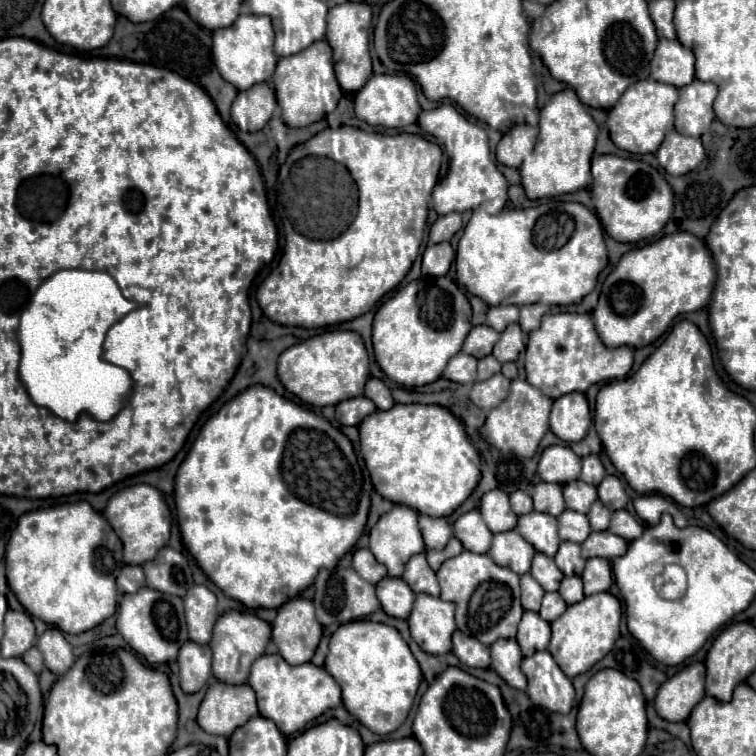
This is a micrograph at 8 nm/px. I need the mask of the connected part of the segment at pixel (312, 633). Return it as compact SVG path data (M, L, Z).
M303 597L287 601L273 621L273 643L291 665L307 663L321 639L321 623L315 619L313 603Z

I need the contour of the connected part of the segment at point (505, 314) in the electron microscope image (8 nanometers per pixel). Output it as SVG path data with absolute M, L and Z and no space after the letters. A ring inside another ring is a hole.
M507 305L507 307L489 307L487 311L487 325L497 329L499 333L515 323L519 319L519 307L517 305Z

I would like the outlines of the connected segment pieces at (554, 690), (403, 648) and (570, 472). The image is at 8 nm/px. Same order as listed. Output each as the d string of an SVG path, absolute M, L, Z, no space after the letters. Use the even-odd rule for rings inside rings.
M549 651L525 657L521 669L527 675L527 693L535 705L557 713L571 711L575 701L575 689L571 685L571 679L563 675Z
M369 619L345 623L331 635L325 669L343 691L345 709L379 735L395 731L407 719L421 683L421 669L401 633Z
M549 445L539 459L537 473L547 483L565 485L575 481L581 473L581 457L577 457L565 445Z

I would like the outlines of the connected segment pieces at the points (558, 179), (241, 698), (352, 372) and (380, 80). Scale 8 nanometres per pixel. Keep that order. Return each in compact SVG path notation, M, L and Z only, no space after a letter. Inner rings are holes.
M563 89L551 97L551 101L541 109L541 119L539 119L539 137L537 145L531 153L531 159L525 159L521 165L521 185L527 193L529 199L541 199L541 197L557 197L563 193L573 193L579 189L585 189L591 185L591 155L595 149L595 139L597 139L597 123L593 117L587 113L585 105L579 101L577 93L573 89Z
M211 679L205 699L199 707L197 723L211 735L229 737L233 729L241 727L249 717L257 715L257 701L249 685L227 685Z
M325 331L283 351L277 363L277 377L287 391L313 407L337 405L343 399L363 395L365 381L369 378L367 349L361 335L355 331Z
M373 75L355 95L355 115L369 125L381 125L389 129L405 127L417 121L421 107L417 101L415 83L409 75Z

